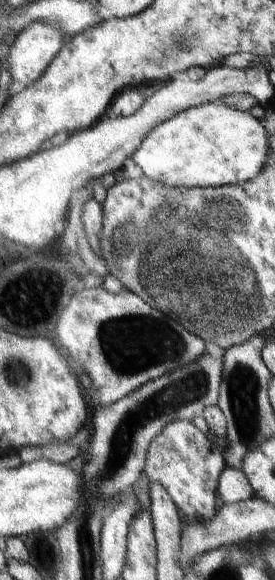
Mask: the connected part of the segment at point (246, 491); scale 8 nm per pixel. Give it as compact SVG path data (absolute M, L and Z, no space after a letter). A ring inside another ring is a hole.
M224 468L217 485L217 495L220 495L224 504L249 500L254 496L254 493L255 491L242 470Z

